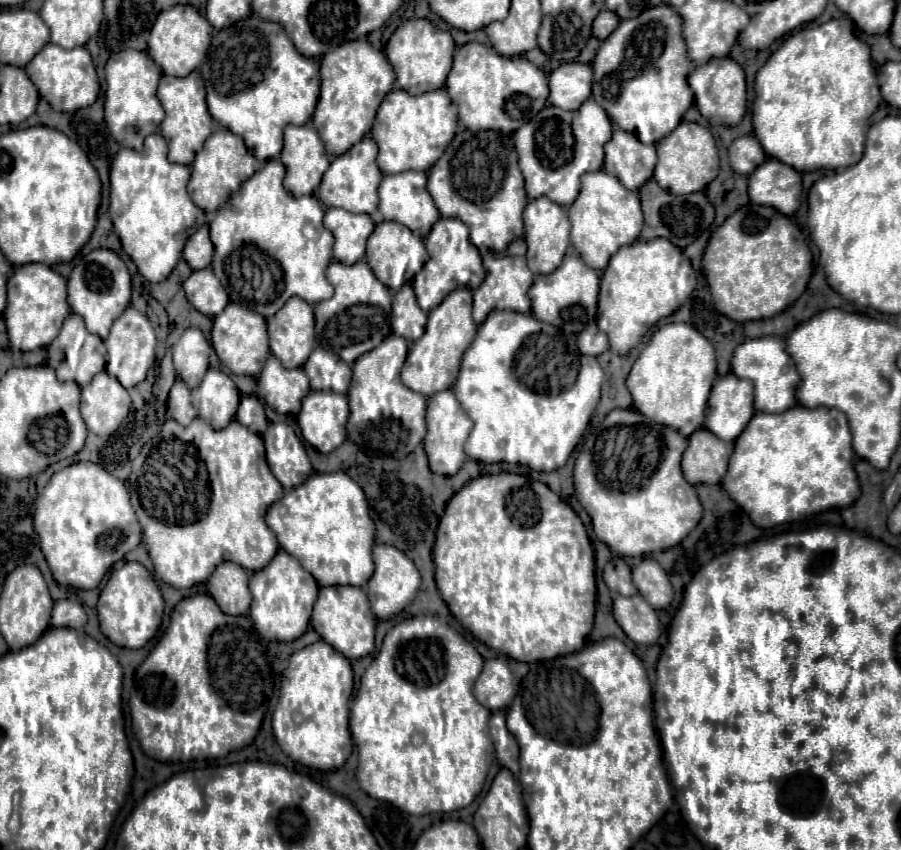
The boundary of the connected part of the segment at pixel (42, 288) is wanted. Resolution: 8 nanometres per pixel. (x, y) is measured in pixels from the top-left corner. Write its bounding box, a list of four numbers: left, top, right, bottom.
[4,264,70,350]

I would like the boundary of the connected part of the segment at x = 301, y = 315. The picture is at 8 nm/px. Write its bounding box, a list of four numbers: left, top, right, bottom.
[268,296,314,368]

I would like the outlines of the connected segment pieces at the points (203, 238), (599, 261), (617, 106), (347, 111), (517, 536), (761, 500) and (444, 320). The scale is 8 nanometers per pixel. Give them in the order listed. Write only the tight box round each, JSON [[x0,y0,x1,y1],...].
[[184,224,214,270],[568,170,644,270],[592,4,694,149],[312,38,394,156],[432,472,596,662],[722,404,860,528],[402,288,476,396]]

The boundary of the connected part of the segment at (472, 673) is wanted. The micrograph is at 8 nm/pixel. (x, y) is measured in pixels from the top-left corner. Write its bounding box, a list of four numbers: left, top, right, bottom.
[350,616,492,816]

